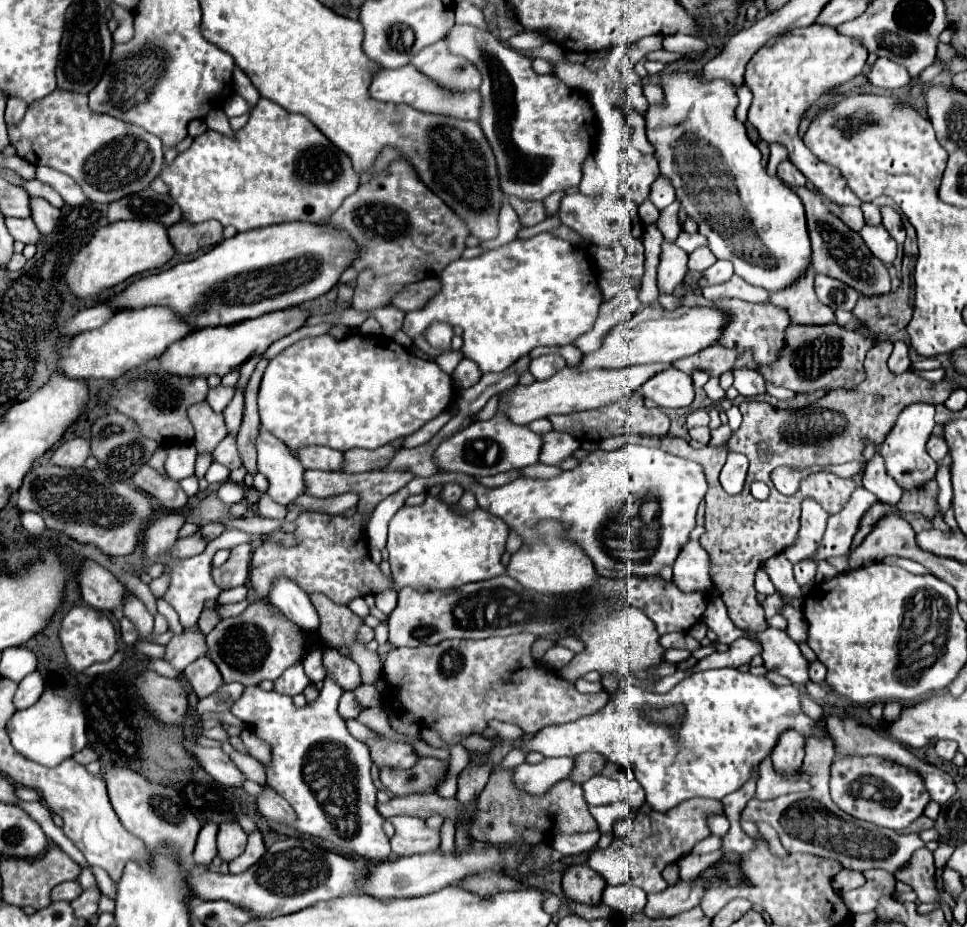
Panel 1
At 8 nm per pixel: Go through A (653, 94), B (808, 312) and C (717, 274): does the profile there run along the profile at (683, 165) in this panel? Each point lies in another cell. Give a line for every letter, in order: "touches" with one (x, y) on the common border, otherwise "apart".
A: touches (665, 97)
B: touches (793, 284)
C: touches (729, 261)

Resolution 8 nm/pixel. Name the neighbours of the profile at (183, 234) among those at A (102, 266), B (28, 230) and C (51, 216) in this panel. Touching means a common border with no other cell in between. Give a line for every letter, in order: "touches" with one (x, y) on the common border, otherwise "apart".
A: touches (169, 240)
B: apart
C: apart

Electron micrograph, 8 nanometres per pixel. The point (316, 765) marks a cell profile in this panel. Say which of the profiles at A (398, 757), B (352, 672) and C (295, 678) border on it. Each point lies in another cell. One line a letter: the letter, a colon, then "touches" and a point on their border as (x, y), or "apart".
A: touches (369, 753)
B: touches (335, 682)
C: touches (282, 693)

